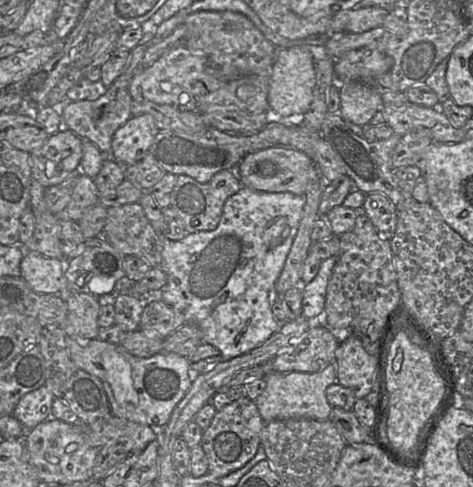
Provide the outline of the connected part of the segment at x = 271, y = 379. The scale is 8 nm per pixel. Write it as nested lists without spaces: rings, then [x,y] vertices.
[[[336,360],[335,363],[330,363],[319,372],[270,372],[265,377],[265,380],[266,388],[255,400],[263,421],[290,418],[309,418],[319,421],[329,420],[333,408],[327,400],[326,390],[332,384],[337,383]]]

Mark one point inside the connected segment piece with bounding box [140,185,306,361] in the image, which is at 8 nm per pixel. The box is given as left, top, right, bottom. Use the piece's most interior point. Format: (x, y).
(223, 280)

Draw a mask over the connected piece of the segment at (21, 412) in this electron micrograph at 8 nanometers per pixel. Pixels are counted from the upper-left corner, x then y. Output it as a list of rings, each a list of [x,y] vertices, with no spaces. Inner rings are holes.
[[[46,385],[27,393],[15,407],[12,416],[15,417],[29,431],[40,423],[53,418],[52,404],[55,400],[53,393]]]

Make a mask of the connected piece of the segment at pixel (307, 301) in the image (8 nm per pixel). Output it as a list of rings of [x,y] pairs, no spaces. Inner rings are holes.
[[[337,256],[322,260],[314,279],[309,283],[301,284],[303,293],[301,317],[316,318],[325,310],[327,286],[337,261]]]

